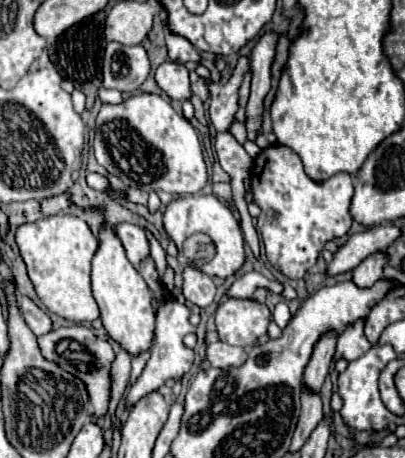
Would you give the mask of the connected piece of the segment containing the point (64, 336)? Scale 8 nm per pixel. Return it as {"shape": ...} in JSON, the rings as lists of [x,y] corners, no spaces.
{"shape":[[[80,324],[50,330],[48,334],[38,338],[38,344],[40,344],[44,358],[56,362],[66,372],[86,382],[86,388],[90,390],[90,402],[94,408],[94,416],[104,416],[108,412],[108,400],[110,400],[110,362],[114,360],[112,346],[106,340],[98,338],[90,328],[80,326]]]}

